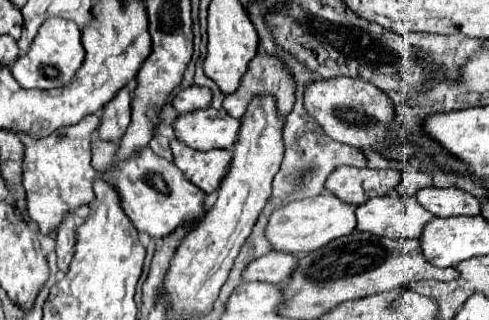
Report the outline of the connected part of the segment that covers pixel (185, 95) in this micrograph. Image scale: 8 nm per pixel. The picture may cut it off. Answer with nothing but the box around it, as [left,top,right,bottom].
[172,85,212,113]

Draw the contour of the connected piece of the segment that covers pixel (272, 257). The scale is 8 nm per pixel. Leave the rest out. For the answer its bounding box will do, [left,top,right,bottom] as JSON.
[242,251,298,285]

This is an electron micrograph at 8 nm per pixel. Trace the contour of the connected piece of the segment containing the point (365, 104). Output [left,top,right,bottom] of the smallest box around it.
[304,77,394,151]

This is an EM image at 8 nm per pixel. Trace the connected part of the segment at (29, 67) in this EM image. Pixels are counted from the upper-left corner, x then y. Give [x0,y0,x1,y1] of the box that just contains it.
[12,19,84,89]

